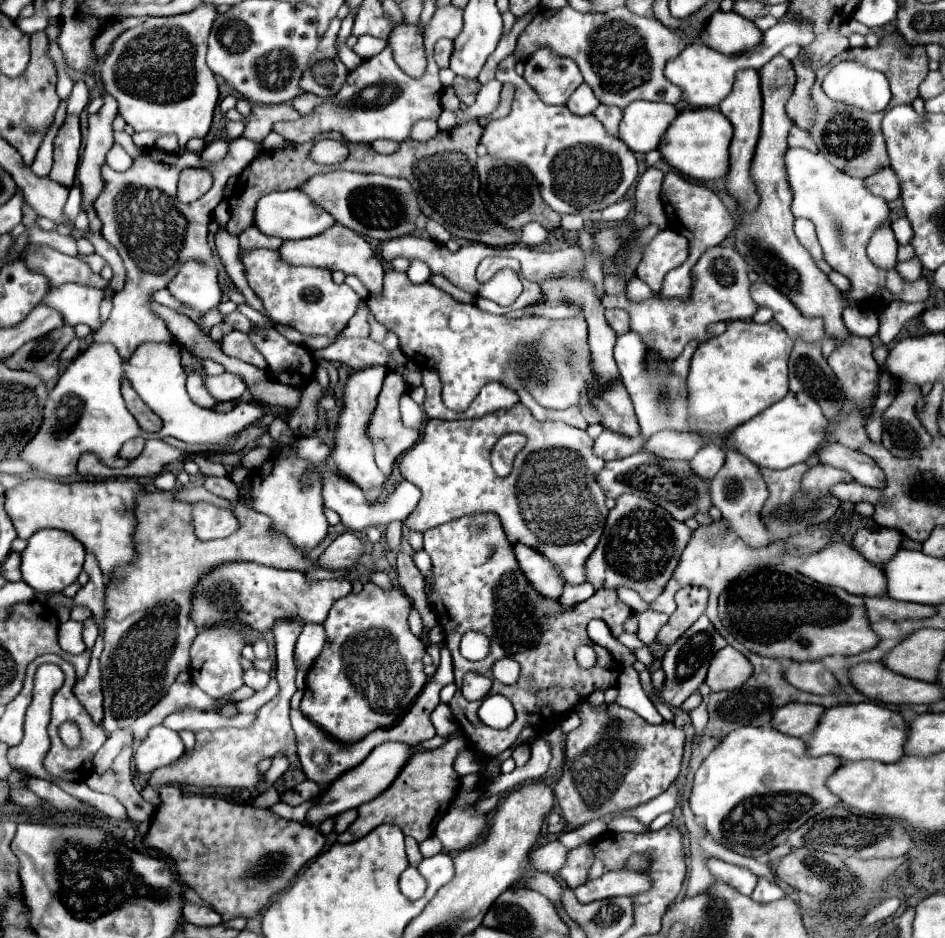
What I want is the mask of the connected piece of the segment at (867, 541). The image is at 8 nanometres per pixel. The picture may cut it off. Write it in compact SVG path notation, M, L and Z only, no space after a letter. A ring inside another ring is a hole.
M862 528L854 536L854 548L876 566L886 564L902 546L904 534L894 528Z

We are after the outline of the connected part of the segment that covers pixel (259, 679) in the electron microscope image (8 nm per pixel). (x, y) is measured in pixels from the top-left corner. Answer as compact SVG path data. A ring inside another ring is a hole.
M246 670L244 672L244 684L246 686L252 686L256 692L258 690L264 690L270 682L270 674L266 672L260 672L260 670Z

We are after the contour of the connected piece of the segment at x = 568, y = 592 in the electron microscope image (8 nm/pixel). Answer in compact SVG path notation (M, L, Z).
M586 582L584 584L564 584L564 592L560 596L560 602L562 604L576 604L576 602L582 602L586 598L590 598L596 590L592 590L592 586L588 586Z

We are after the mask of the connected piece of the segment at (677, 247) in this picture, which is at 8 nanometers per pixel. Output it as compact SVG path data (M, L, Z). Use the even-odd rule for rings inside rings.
M666 228L658 232L656 238L648 244L636 274L652 290L660 290L664 276L670 270L678 268L686 260L686 256L688 256L688 240L682 234Z

